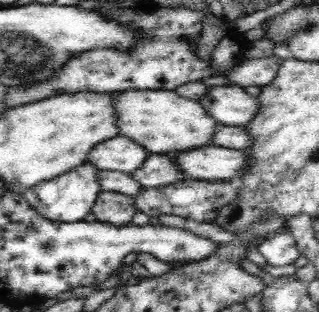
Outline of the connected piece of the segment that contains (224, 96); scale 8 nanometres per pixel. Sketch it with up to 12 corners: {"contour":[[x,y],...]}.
{"contour":[[236,85],[211,86],[197,100],[220,125],[244,128],[259,99]]}

